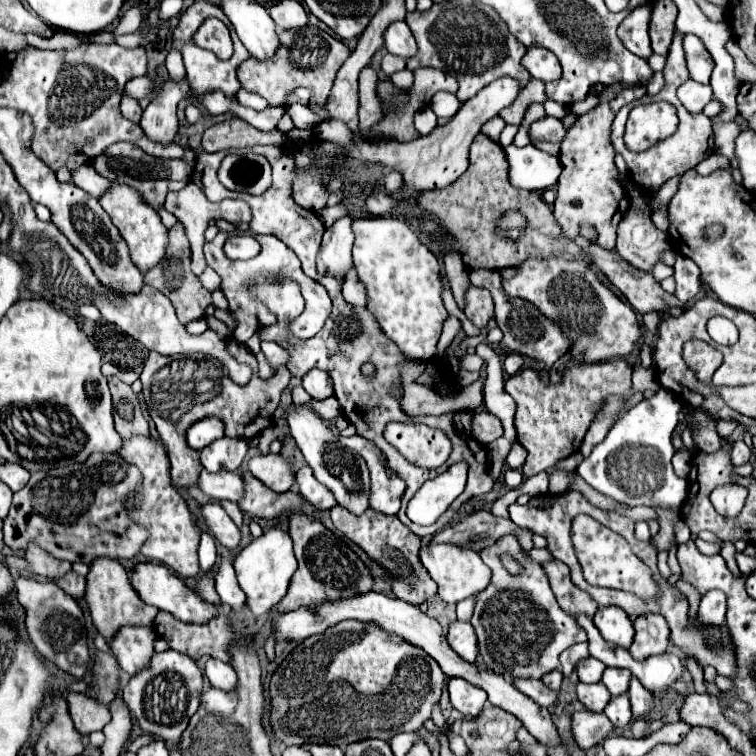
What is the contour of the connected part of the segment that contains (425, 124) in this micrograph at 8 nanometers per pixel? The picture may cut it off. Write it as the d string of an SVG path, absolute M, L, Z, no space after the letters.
M427 107L427 109L421 109L421 111L415 113L413 123L415 123L415 129L419 131L419 135L429 135L429 133L435 129L435 125L437 125L437 117L435 117L435 113Z

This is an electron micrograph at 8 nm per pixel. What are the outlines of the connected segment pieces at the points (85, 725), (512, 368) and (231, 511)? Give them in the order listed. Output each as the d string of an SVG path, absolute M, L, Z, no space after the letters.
M71 691L67 693L67 703L69 703L69 713L75 723L75 729L81 735L101 731L111 721L109 709L91 695Z
M509 353L507 359L505 359L505 363L503 363L505 373L507 373L507 375L515 375L521 367L523 367L523 357L517 355L517 353Z
M221 501L221 507L227 511L227 515L235 521L235 525L237 527L241 527L241 521L243 521L243 513L241 513L241 509L239 509L239 505L235 505L235 503L227 503L227 501Z

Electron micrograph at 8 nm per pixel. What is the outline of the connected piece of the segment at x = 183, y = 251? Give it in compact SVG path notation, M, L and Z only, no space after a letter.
M179 221L169 229L169 243L165 249L165 257L145 273L145 283L155 287L157 291L161 291L163 295L171 299L177 311L177 317L183 325L205 317L205 309L213 303L211 293L199 283L199 277L191 271L191 249L189 249L189 241L185 235L185 227Z

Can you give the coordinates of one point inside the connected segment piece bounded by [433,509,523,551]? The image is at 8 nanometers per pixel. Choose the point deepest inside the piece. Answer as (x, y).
(479, 530)

